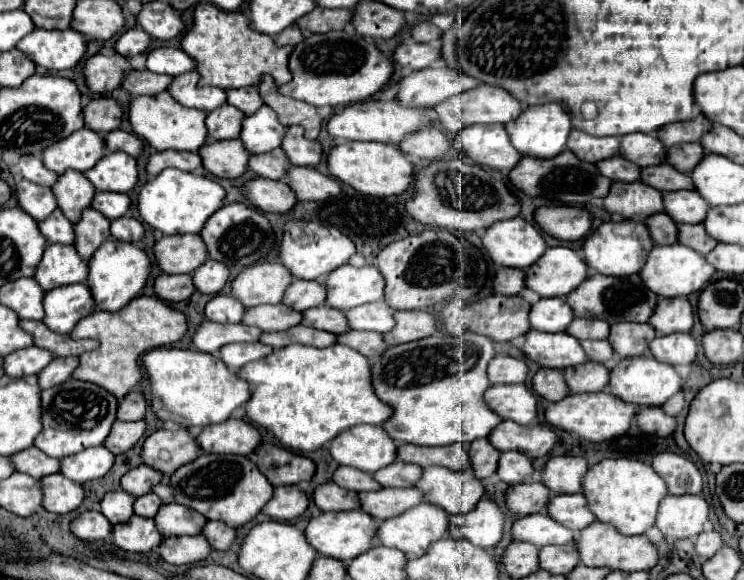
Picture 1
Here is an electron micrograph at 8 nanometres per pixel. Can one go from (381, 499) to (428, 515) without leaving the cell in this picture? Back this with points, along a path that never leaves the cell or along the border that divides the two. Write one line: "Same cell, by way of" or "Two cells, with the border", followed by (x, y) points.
Two cells, with the border (378, 520), (384, 521), (388, 518), (400, 516), (406, 510), (411, 510), (414, 506), (423, 504), (425, 501)

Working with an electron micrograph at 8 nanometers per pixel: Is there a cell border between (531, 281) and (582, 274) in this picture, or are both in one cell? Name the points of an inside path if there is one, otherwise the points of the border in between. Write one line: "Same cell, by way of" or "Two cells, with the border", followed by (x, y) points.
Same cell, by way of (541, 286)

